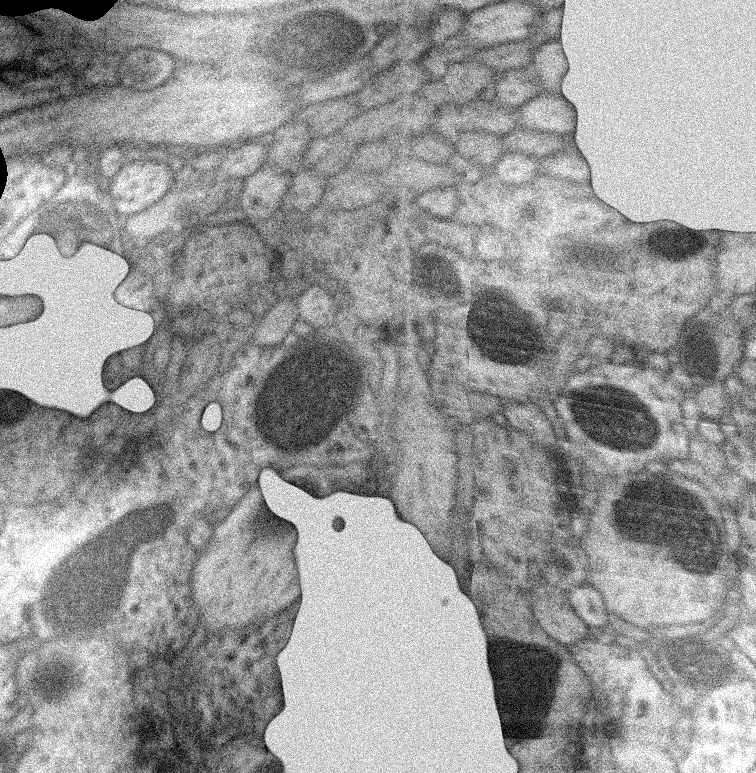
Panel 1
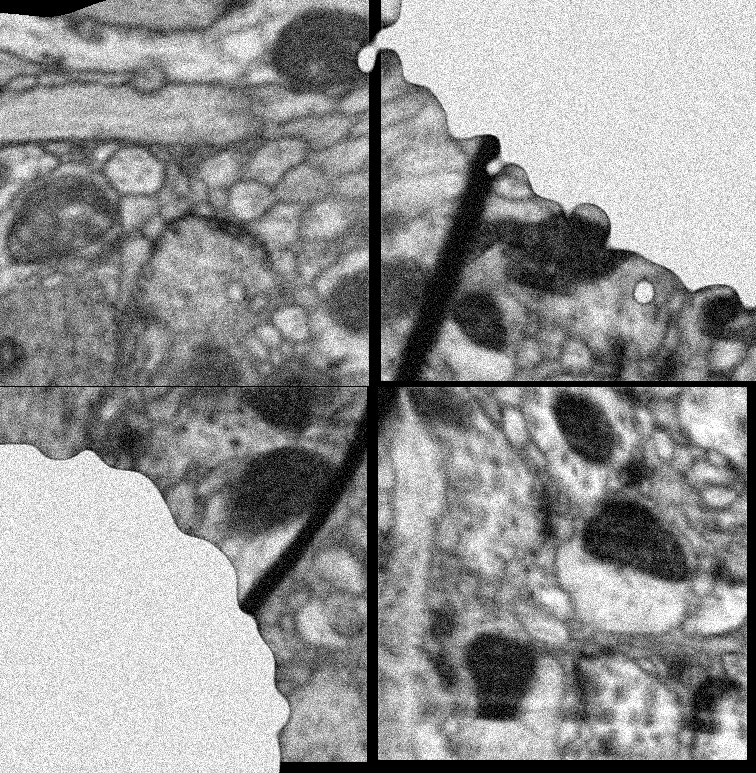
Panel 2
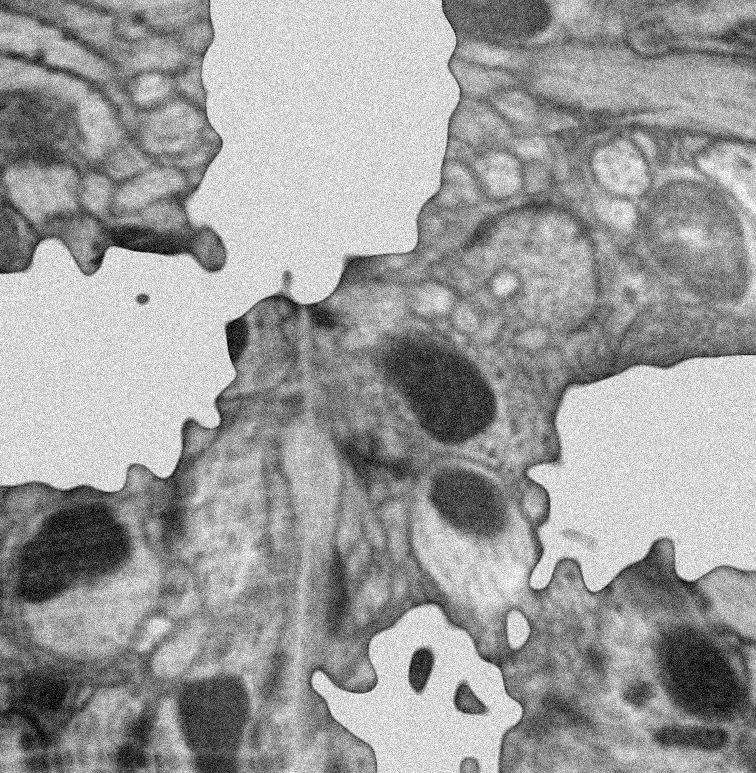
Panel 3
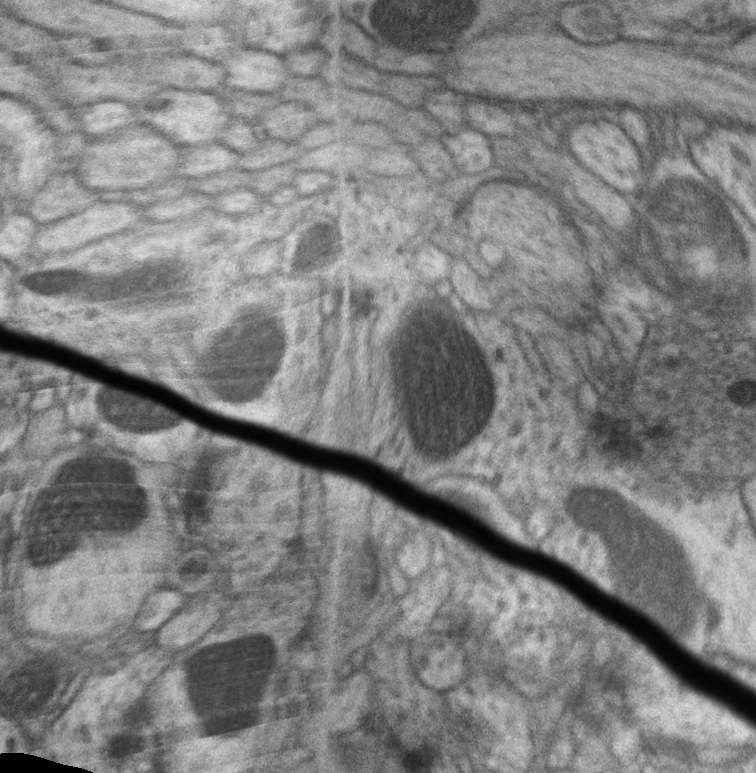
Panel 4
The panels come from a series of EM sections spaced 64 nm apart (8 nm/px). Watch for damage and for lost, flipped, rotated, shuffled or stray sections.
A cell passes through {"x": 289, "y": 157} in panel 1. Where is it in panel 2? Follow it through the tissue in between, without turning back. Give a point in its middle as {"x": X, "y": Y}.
{"x": 267, "y": 164}

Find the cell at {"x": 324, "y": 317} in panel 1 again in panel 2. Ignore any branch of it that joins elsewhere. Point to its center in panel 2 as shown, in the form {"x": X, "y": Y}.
{"x": 290, "y": 322}

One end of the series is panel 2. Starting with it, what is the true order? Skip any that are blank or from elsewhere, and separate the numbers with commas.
2, 3, 4, 1

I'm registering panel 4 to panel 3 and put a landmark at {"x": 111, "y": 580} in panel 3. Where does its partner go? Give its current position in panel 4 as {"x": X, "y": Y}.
{"x": 126, "y": 546}

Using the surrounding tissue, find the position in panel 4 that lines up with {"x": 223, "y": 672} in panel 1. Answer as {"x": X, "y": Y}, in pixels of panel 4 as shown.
{"x": 529, "y": 614}

